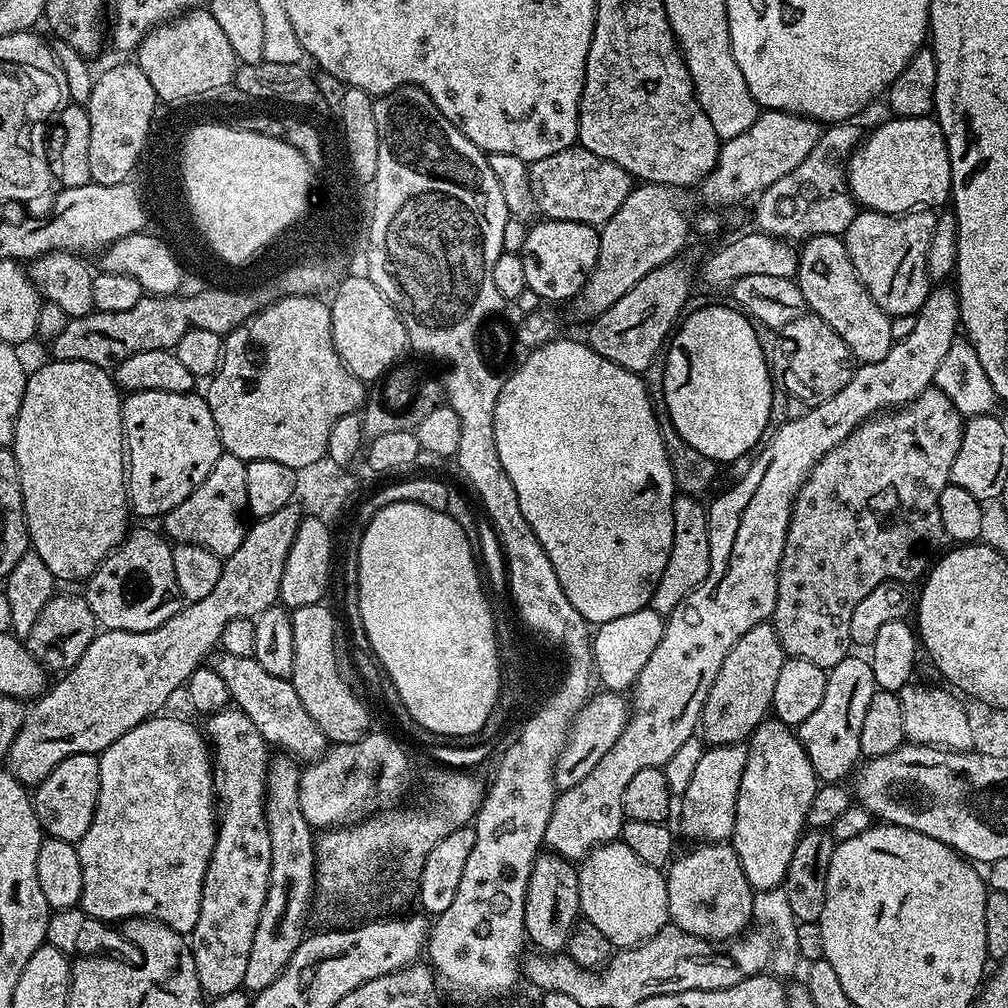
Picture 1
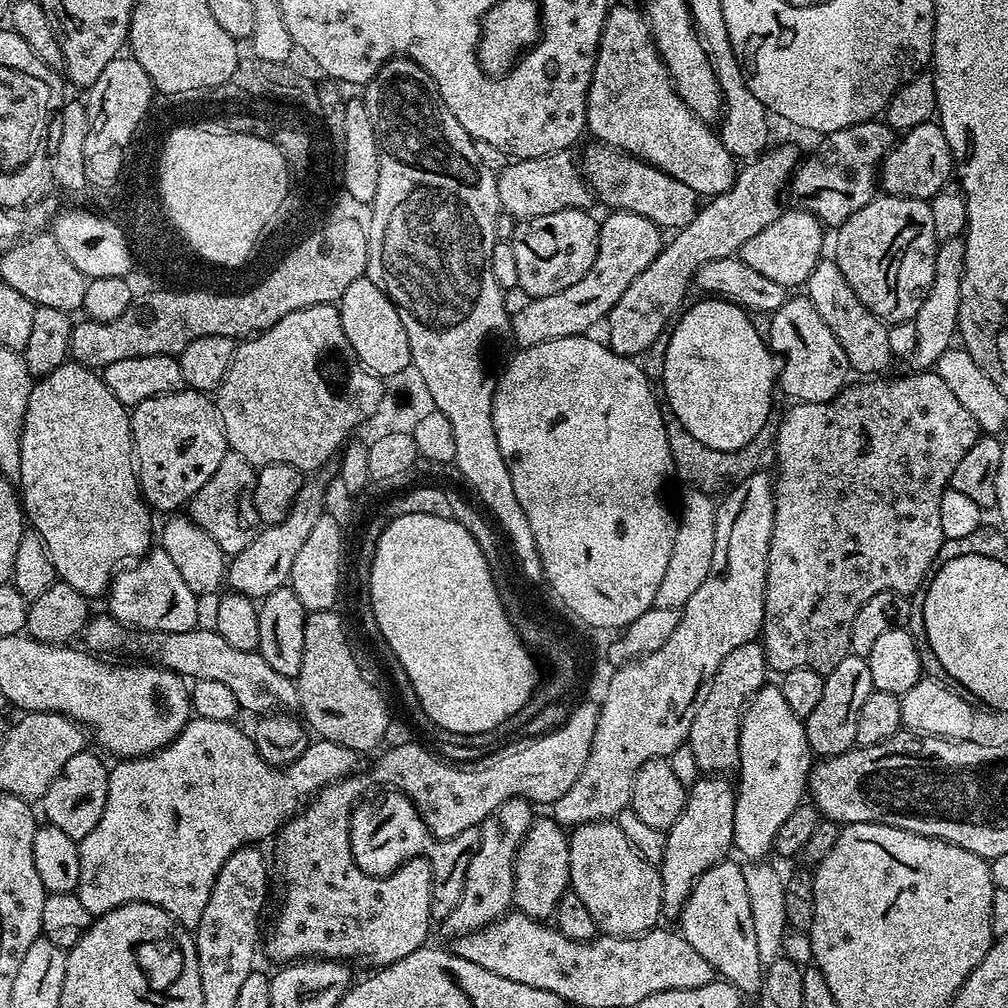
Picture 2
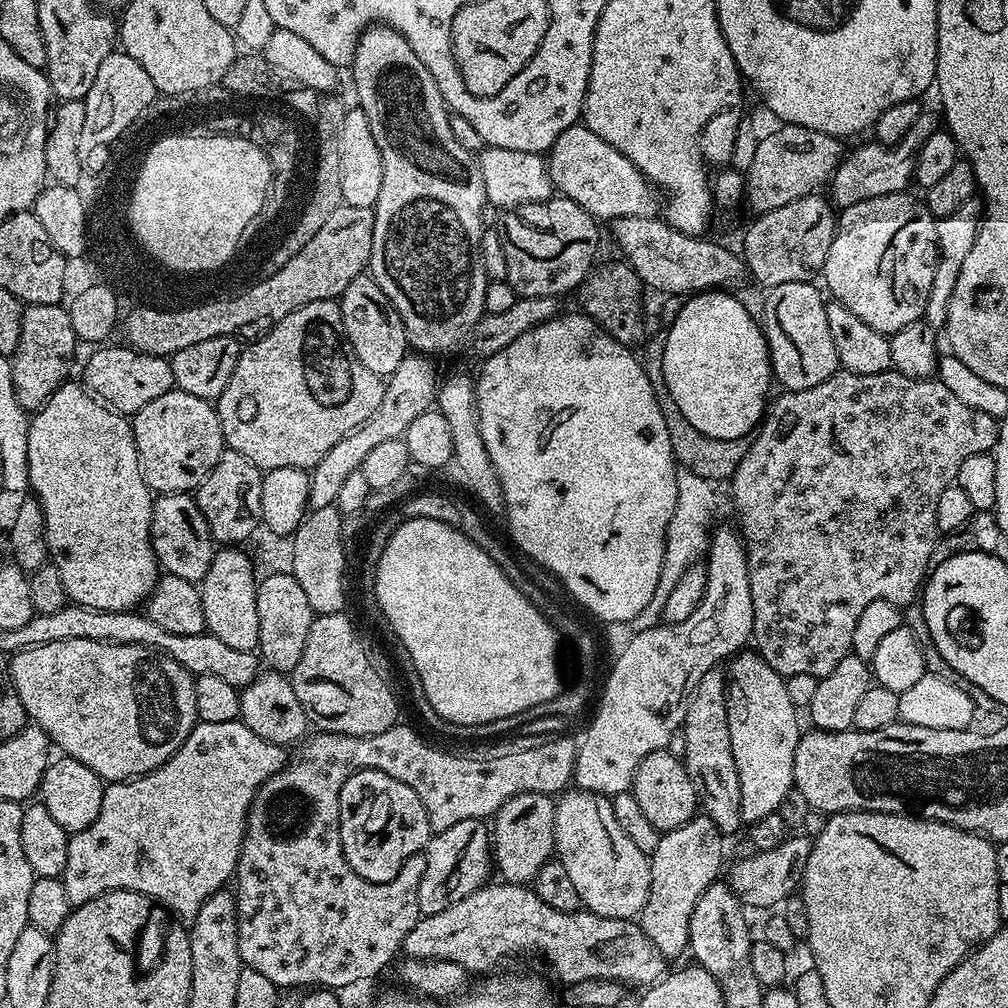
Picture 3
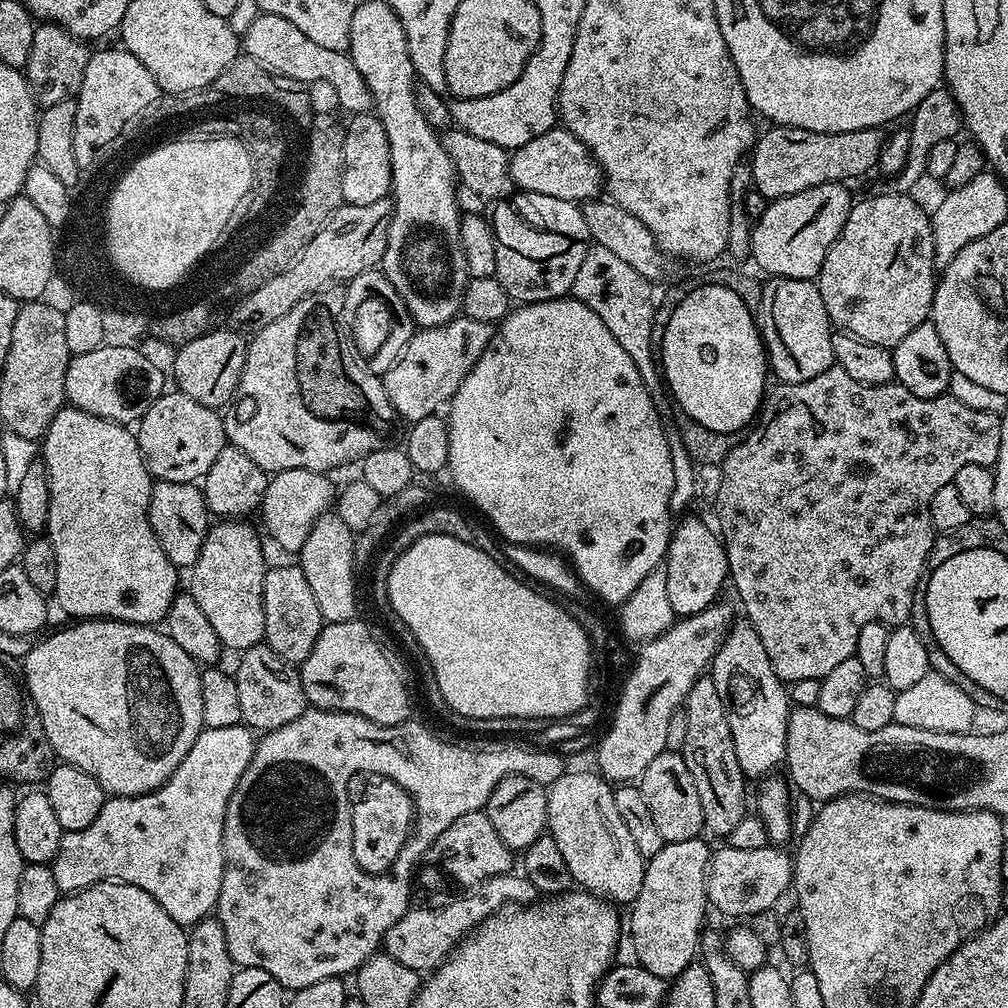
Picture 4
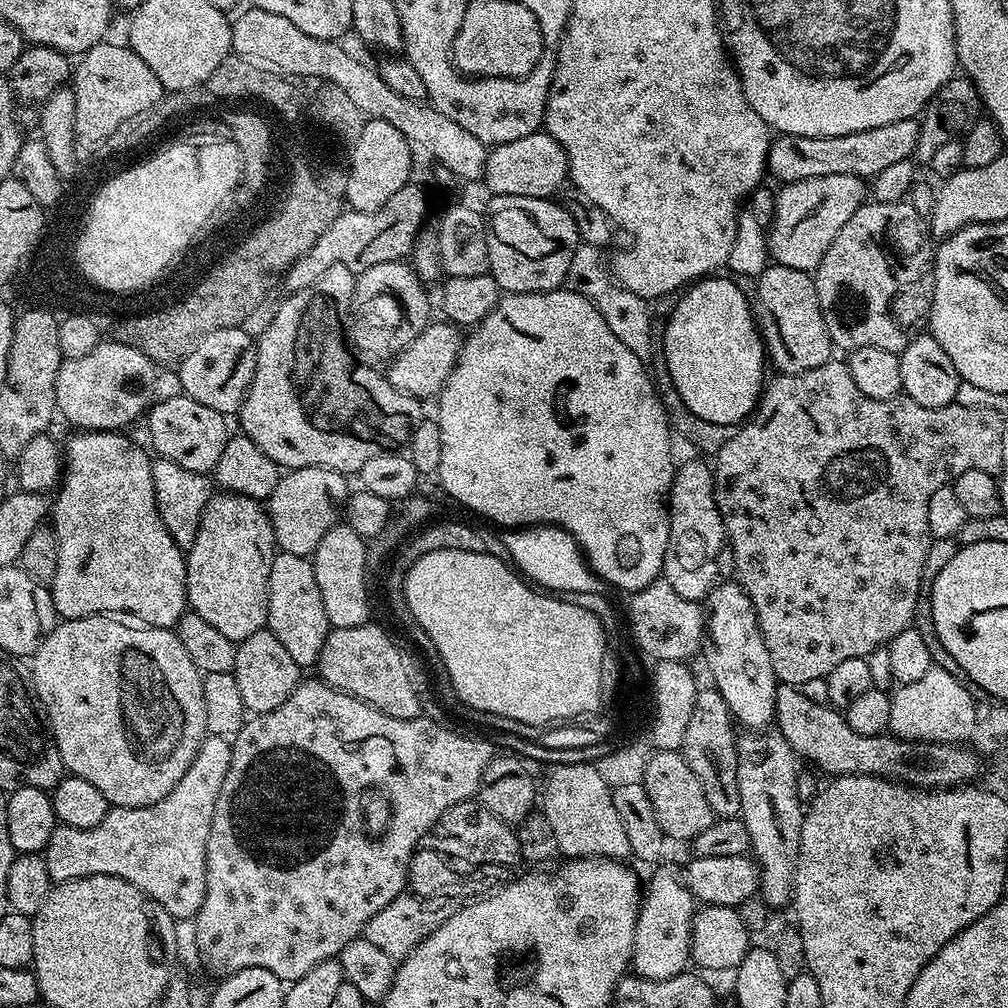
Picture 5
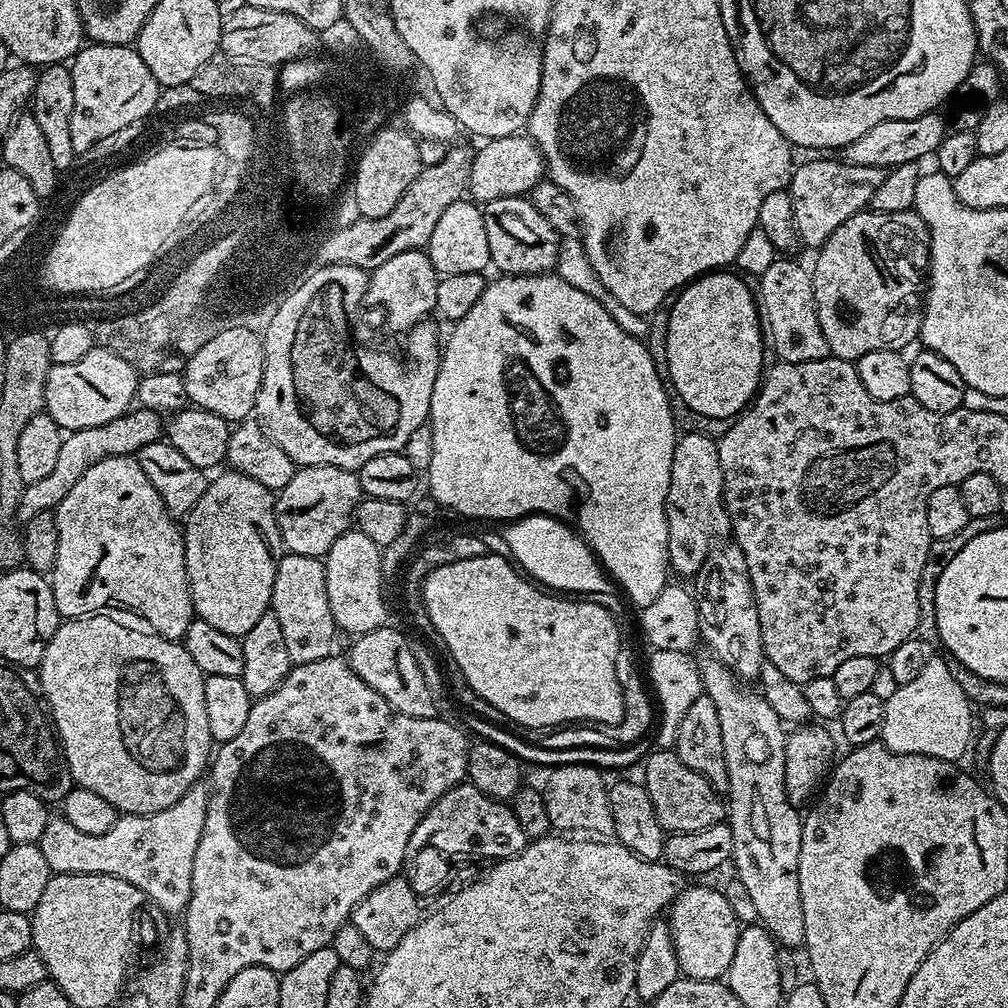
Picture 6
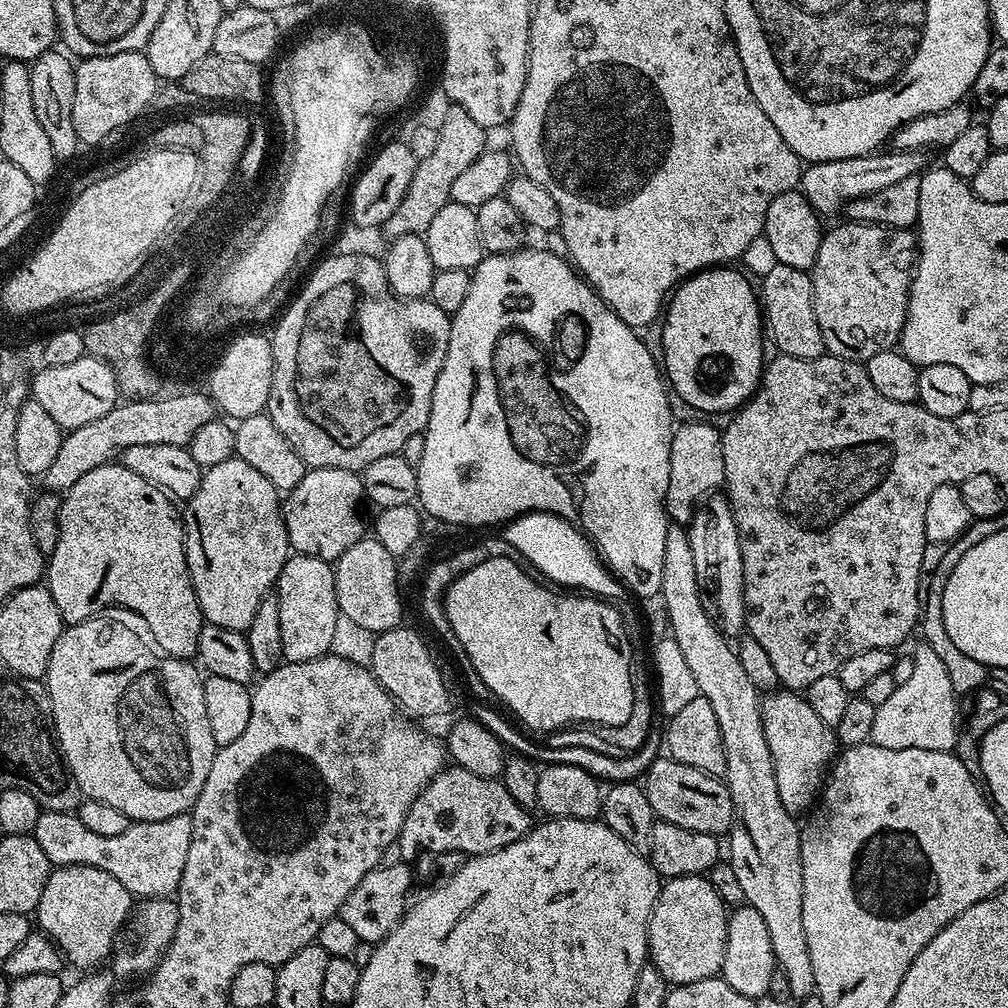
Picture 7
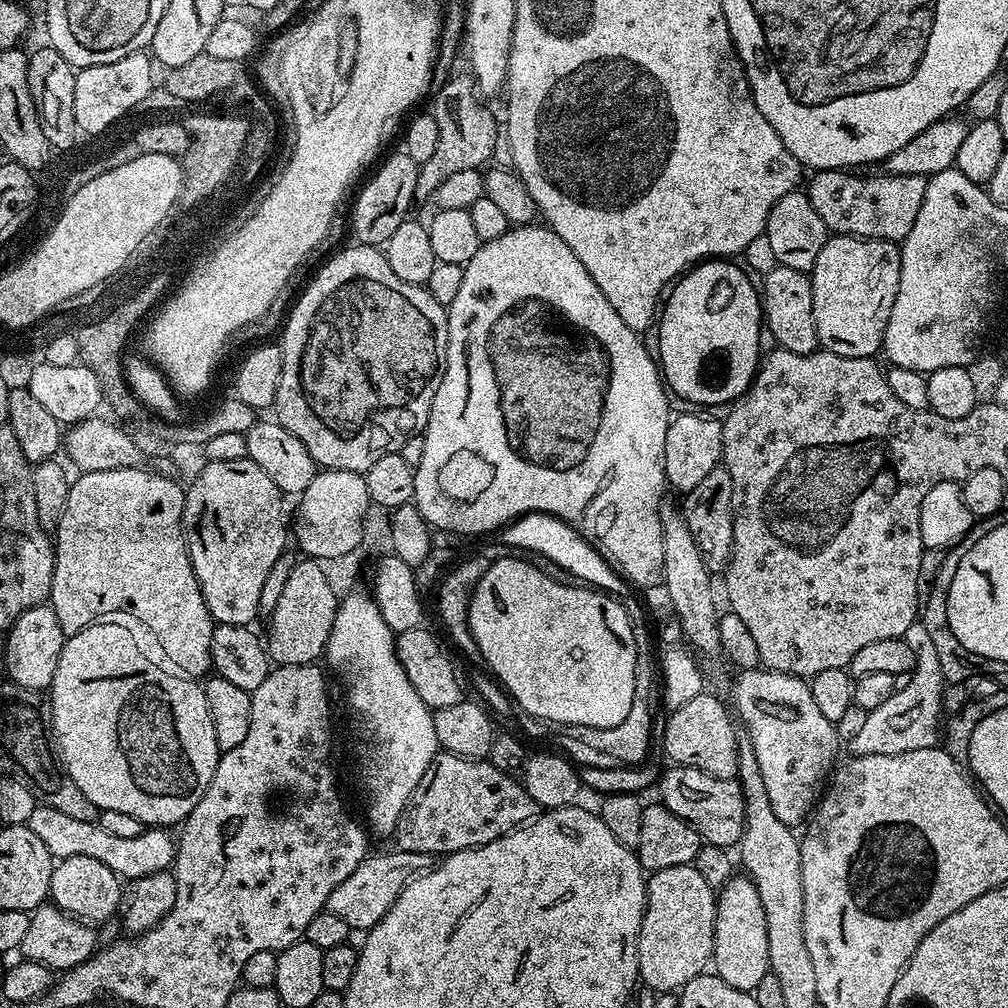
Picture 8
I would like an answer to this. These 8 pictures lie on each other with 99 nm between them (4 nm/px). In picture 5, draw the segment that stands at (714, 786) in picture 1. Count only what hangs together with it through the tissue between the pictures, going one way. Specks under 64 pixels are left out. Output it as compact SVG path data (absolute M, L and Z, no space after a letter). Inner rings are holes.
M660 866L649 880L646 880L646 887L642 892L640 901L640 913L638 922L634 926L634 946L632 947L632 963L635 975L665 980L674 978L679 972L689 967L692 955L692 918L698 911L698 901L690 894L690 890L682 879L681 873L672 868Z

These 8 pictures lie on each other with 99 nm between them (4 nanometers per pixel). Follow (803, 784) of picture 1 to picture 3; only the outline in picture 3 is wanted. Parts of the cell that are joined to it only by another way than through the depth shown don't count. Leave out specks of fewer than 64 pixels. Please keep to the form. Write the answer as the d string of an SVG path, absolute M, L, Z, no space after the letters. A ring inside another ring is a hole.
M741 650L726 664L730 746L734 750L734 766L738 766L738 782L742 786L740 818L745 825L758 822L771 812L780 812L780 803L794 788L794 750L800 741L802 727L796 721L798 710L786 695L784 681L785 677L779 676L755 650Z

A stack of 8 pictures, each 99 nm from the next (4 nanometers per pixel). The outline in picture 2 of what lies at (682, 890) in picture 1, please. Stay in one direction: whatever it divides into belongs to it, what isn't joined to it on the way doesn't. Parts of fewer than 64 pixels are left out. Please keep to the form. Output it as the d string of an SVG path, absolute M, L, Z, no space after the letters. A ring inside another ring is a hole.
M732 858L720 860L694 882L678 917L681 936L710 962L719 979L733 984L741 994L759 993L762 988L762 963L754 934L753 915L741 865Z

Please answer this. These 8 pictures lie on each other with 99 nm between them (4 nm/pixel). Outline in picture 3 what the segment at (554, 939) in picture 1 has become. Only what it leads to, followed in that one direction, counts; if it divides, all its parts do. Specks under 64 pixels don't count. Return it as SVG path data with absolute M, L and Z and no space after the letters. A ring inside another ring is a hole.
M519 792L514 794L497 811L491 825L492 847L494 849L494 868L499 879L506 884L531 885L538 870L547 860L553 859L556 843L554 842L554 814L556 800L544 796L541 792Z

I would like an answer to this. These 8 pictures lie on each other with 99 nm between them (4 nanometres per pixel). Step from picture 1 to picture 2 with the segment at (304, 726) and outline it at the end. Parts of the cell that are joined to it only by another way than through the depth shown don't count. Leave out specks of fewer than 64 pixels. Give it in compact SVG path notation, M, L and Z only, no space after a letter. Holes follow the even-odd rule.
M101 614L93 615L85 622L82 629L83 647L93 654L108 654L104 652L116 652L119 648L125 648L128 652L142 652L149 661L155 662L161 668L168 668L181 678L189 681L207 678L210 682L223 682L224 685L238 698L238 706L245 712L256 712L255 714L267 714L273 710L292 710L299 705L300 699L296 693L293 677L278 674L266 662L266 658L260 656L259 651L237 650L230 646L222 634L216 632L215 627L197 626L190 630L181 632L141 632L133 630L127 624L119 624L113 616Z

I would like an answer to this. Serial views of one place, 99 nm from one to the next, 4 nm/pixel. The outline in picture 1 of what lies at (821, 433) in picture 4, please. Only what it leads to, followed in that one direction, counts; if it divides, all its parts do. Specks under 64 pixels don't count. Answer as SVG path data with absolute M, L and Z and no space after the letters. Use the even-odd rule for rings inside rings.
M933 386L927 388L922 394L918 394L918 398L914 398L904 407L877 414L871 420L859 424L841 444L834 446L834 450L827 452L810 470L792 507L792 517L786 534L786 546L782 550L782 562L778 570L778 598L774 602L770 621L778 634L778 642L782 644L785 657L806 658L806 662L814 662L814 666L825 670L838 666L838 662L842 662L842 658L850 655L850 645L852 644L850 617L854 614L854 606L858 606L858 602L862 602L862 598L866 598L866 594L870 594L870 590L874 590L874 586L878 586L882 582L887 580L909 582L908 580L916 579L919 581L927 573L930 561L937 555L936 547L939 546L940 540L945 539L942 518L938 510L938 498L942 498L942 490L952 479L954 458L958 458L958 446L962 446L965 423L965 417L960 415L954 402L950 402L950 398L946 398L946 394L942 394L942 390Z

